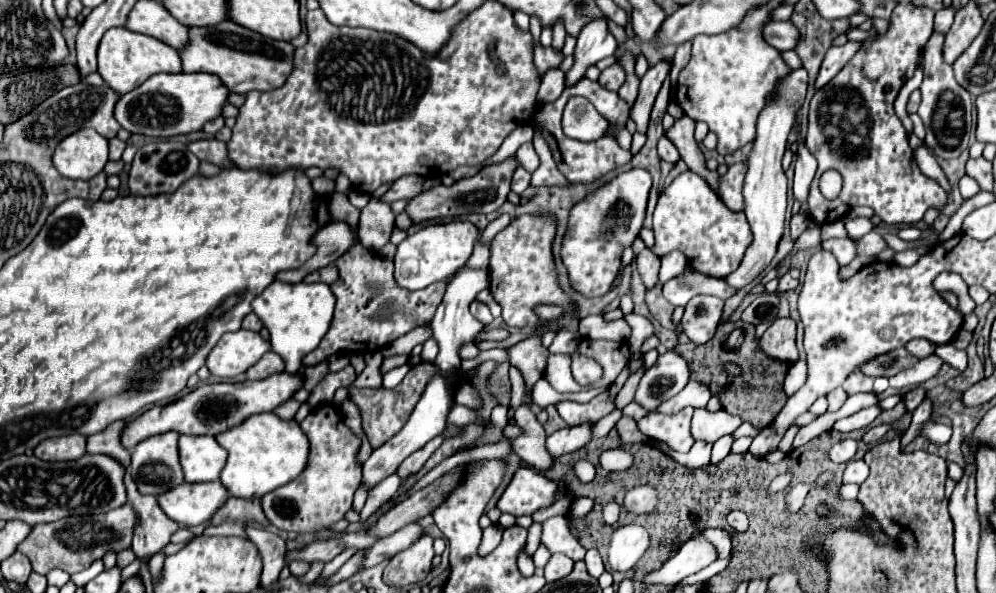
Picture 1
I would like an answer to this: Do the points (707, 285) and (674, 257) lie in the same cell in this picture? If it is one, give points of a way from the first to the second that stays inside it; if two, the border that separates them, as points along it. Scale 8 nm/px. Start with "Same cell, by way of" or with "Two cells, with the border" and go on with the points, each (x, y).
Two cells, with the border (663, 284), (673, 278), (677, 278), (677, 276), (682, 276), (689, 267)

